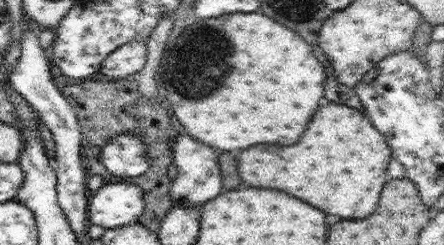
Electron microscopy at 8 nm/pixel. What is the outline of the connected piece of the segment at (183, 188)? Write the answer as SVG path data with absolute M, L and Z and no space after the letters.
M189 134L179 135L175 140L173 157L173 164L178 173L170 188L173 204L176 206L199 206L201 202L207 202L219 194L219 190L221 190L221 172L219 172L219 164L217 164L219 158L211 146L201 144L199 140L191 138Z

